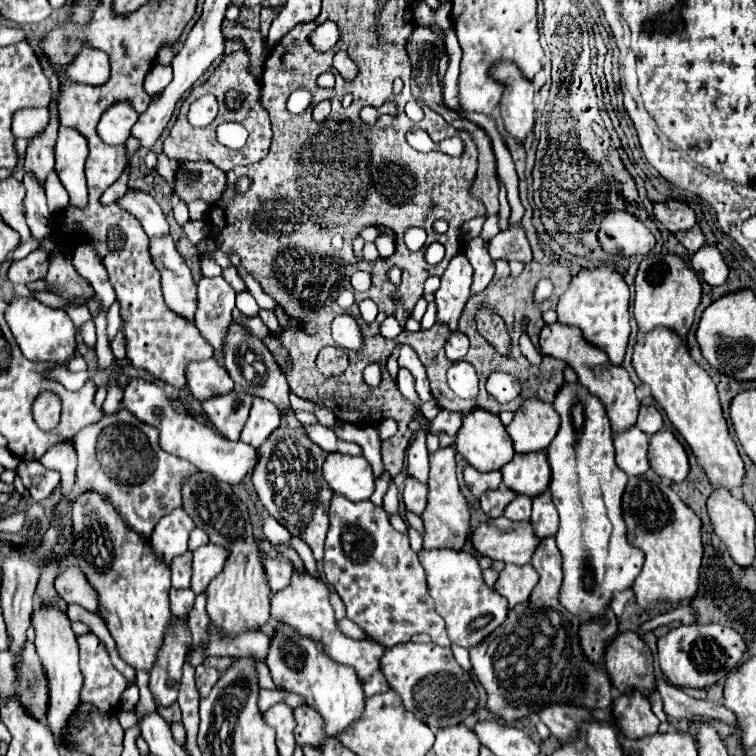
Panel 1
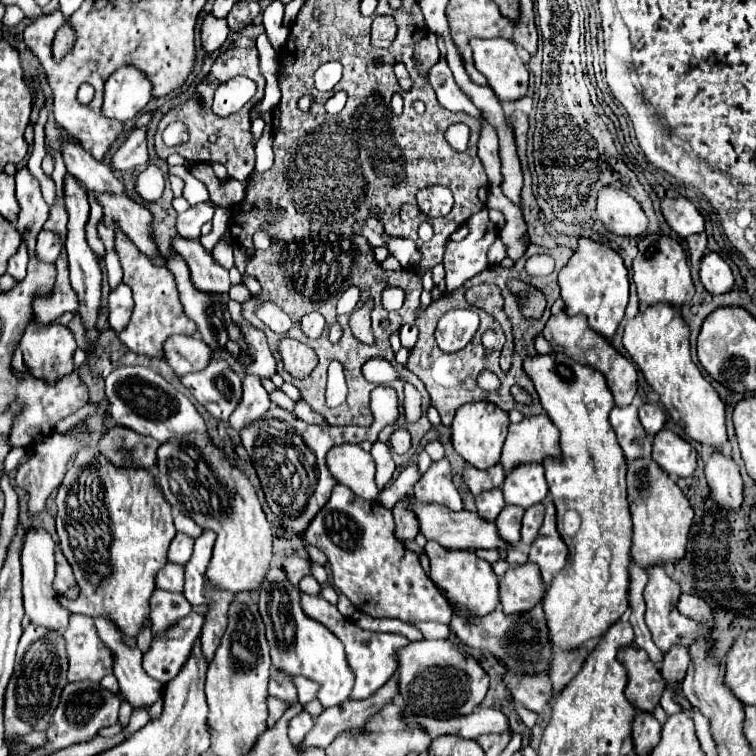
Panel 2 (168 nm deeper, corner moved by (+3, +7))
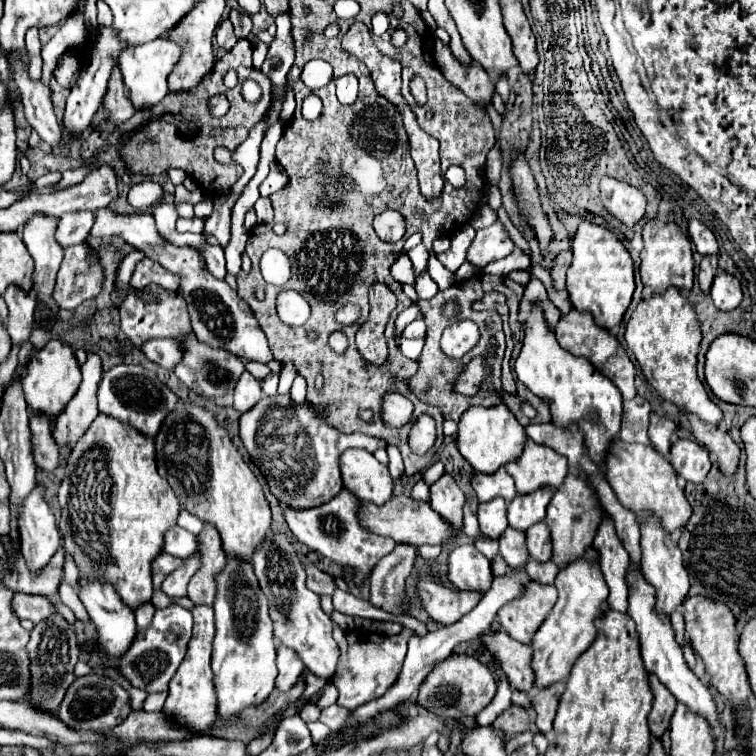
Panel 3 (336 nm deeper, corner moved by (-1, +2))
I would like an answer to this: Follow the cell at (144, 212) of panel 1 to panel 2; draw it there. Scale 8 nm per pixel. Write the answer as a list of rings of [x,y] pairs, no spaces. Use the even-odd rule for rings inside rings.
[[[69,141],[61,147],[69,175],[77,177],[87,191],[93,193],[121,193],[127,195],[125,185],[113,175],[107,163],[95,161],[87,151],[83,151],[75,141]]]

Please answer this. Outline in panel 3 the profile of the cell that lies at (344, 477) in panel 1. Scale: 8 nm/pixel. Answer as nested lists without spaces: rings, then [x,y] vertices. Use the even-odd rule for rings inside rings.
[[[349,448],[341,456],[341,476],[345,488],[357,498],[369,500],[377,506],[385,504],[393,494],[393,478],[387,466],[379,464],[373,454]]]

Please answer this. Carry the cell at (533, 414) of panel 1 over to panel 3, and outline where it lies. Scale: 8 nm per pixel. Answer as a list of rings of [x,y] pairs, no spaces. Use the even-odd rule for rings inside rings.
[[[527,440],[523,454],[515,462],[509,462],[505,470],[513,476],[519,494],[531,494],[543,486],[557,490],[569,466],[555,450]]]

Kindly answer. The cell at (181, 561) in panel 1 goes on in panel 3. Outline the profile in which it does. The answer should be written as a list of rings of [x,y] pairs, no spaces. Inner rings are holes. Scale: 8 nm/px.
[[[173,526],[173,530],[169,530],[169,534],[165,534],[165,546],[163,552],[177,556],[177,558],[187,558],[195,552],[197,548],[197,536],[193,536],[191,532]]]

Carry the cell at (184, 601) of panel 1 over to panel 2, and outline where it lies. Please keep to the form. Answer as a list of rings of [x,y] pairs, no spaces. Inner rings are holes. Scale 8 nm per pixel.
[[[167,563],[155,577],[155,585],[159,589],[171,591],[171,593],[183,593],[183,567]]]

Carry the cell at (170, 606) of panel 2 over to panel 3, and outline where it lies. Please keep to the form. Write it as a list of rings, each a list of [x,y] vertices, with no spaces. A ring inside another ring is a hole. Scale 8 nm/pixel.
[[[197,546],[197,554],[191,554],[189,558],[185,558],[183,566],[173,570],[173,574],[169,574],[169,578],[165,578],[165,582],[161,586],[163,592],[169,596],[185,596],[187,584],[199,566],[201,566],[201,556],[199,556],[199,546]]]

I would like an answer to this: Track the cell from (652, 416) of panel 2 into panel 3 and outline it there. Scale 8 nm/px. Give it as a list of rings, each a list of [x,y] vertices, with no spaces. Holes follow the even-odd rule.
[[[651,414],[649,424],[649,440],[657,452],[661,452],[665,458],[671,450],[671,436],[675,432],[675,424],[669,418],[661,418],[657,414]]]

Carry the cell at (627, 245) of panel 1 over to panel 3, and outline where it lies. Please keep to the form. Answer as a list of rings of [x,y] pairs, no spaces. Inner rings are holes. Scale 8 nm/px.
[[[609,176],[601,178],[601,202],[615,218],[619,218],[629,228],[633,228],[645,216],[643,192],[627,182]]]

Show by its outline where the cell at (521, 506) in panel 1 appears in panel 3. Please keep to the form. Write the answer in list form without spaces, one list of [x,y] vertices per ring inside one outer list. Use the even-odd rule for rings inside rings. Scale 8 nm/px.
[[[507,528],[499,536],[499,552],[501,552],[501,556],[505,558],[505,562],[511,570],[525,566],[525,562],[529,560],[527,546],[525,546],[525,534],[519,532],[519,530]]]

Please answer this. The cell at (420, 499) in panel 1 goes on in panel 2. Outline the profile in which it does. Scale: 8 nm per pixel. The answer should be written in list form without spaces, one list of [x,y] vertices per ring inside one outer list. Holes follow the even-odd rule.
[[[401,505],[393,507],[393,517],[395,517],[395,535],[399,541],[407,541],[407,539],[415,539],[415,535],[419,533],[417,529],[417,517],[413,517],[413,513],[409,513],[409,509],[401,509]]]

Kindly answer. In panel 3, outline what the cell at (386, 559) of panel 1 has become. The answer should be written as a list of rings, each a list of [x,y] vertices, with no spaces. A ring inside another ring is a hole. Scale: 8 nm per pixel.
[[[343,488],[333,500],[317,506],[317,508],[309,508],[309,510],[291,510],[291,506],[283,508],[283,516],[289,524],[289,530],[297,536],[299,542],[307,544],[311,550],[331,558],[337,564],[349,564],[355,570],[355,584],[361,584],[365,574],[369,574],[373,570],[373,566],[393,550],[395,542],[391,538],[385,536],[377,536],[367,532],[365,528],[359,526],[357,520],[357,498]]]

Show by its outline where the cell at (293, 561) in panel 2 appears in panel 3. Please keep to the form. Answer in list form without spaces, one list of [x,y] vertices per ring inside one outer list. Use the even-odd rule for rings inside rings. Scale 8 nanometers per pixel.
[[[307,566],[305,572],[307,572],[307,588],[313,590],[315,594],[321,594],[321,596],[327,594],[327,596],[331,596],[337,590],[335,580],[327,572],[319,570],[317,566]]]

